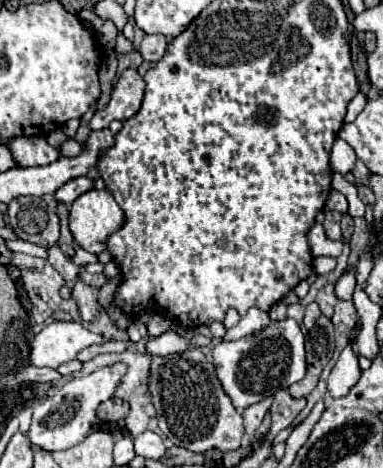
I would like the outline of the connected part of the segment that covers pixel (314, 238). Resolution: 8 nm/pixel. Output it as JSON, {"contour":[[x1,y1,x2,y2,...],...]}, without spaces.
{"contour":[[314,223,310,233,308,233,308,243,310,243,310,249,312,249,312,255,318,257,318,255,330,255,330,257,338,257,340,251,342,251,342,245,336,243,336,241,330,241,326,235,324,235,324,227,322,223]]}

